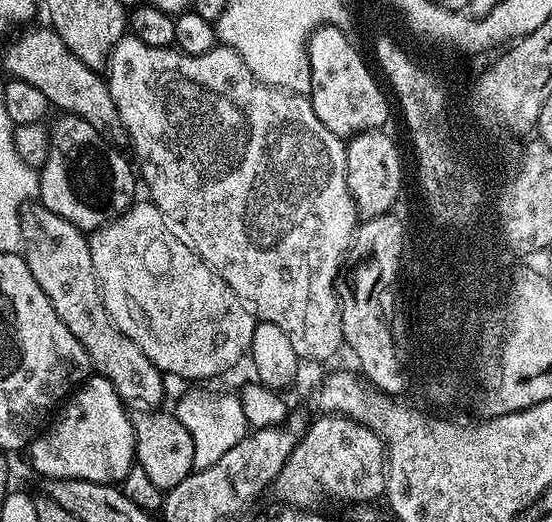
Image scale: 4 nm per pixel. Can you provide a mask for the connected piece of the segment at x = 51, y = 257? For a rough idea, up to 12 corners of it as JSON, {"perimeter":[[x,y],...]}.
{"perimeter":[[22,208],[21,254],[132,412],[164,406],[164,372],[109,317],[88,236]]}

